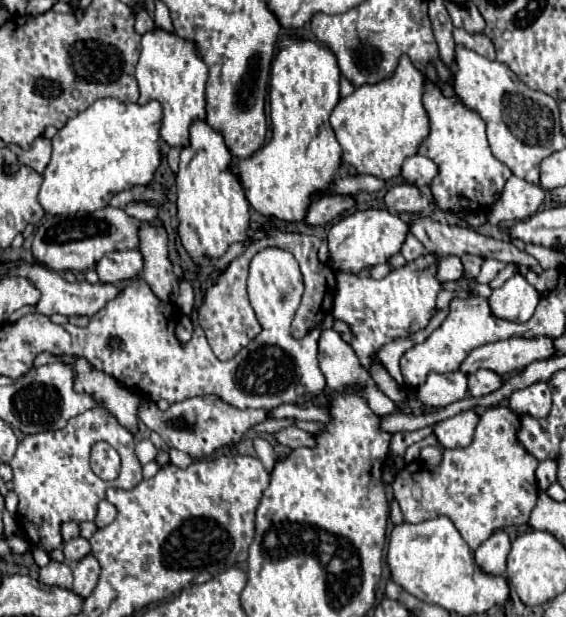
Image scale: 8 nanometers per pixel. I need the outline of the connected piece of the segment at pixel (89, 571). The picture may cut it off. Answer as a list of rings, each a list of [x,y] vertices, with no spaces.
[[[87,555],[85,559],[81,559],[73,567],[73,587],[71,587],[71,591],[77,591],[77,595],[87,599],[93,593],[97,581],[99,581],[99,573],[101,573],[101,567],[99,567],[97,559],[93,555]]]

